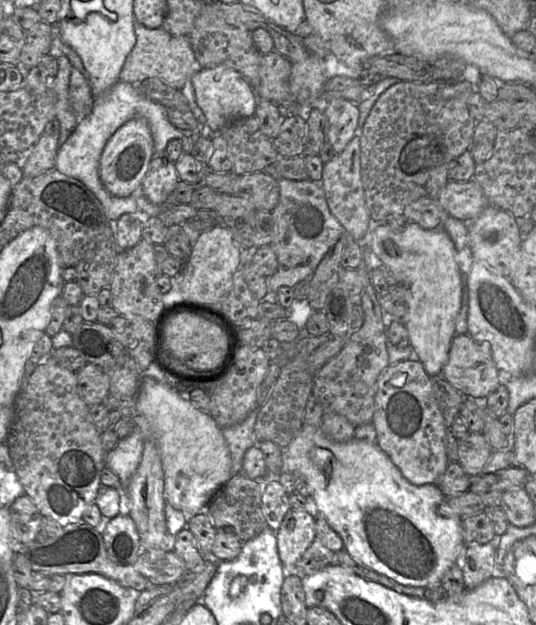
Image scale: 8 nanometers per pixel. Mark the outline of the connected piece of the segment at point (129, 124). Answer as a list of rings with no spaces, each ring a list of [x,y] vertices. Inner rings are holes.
[[[142,118],[127,121],[108,139],[102,151],[99,177],[103,186],[114,196],[130,196],[137,188],[140,188],[153,156],[153,138],[147,122]]]

